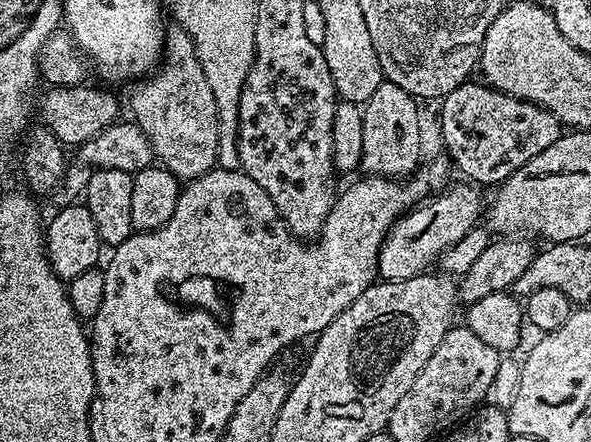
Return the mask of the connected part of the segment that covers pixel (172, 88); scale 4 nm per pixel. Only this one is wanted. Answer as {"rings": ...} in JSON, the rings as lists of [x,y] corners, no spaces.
{"rings":[[[173,25],[164,32],[163,53],[157,68],[132,87],[132,118],[150,141],[154,158],[180,181],[190,181],[214,170],[219,154],[216,102],[186,30]]]}

